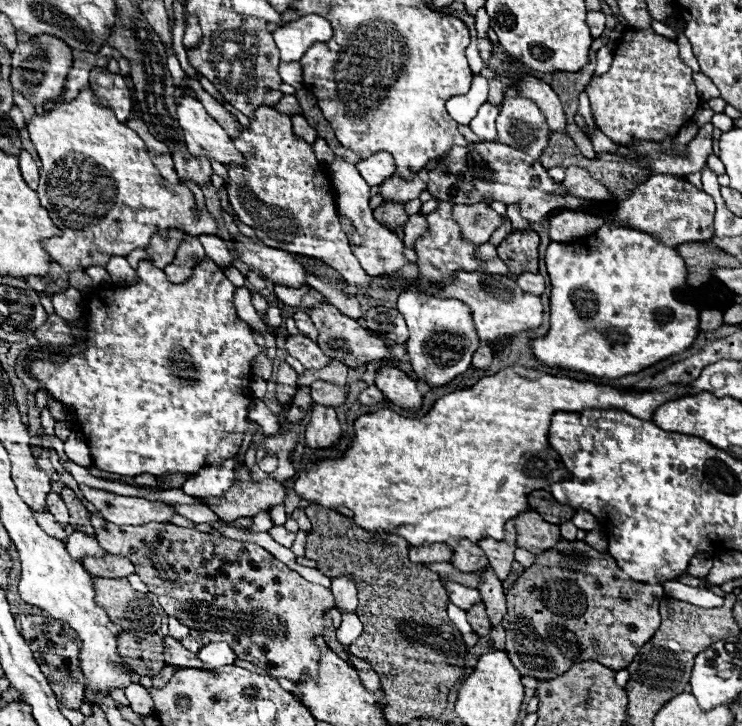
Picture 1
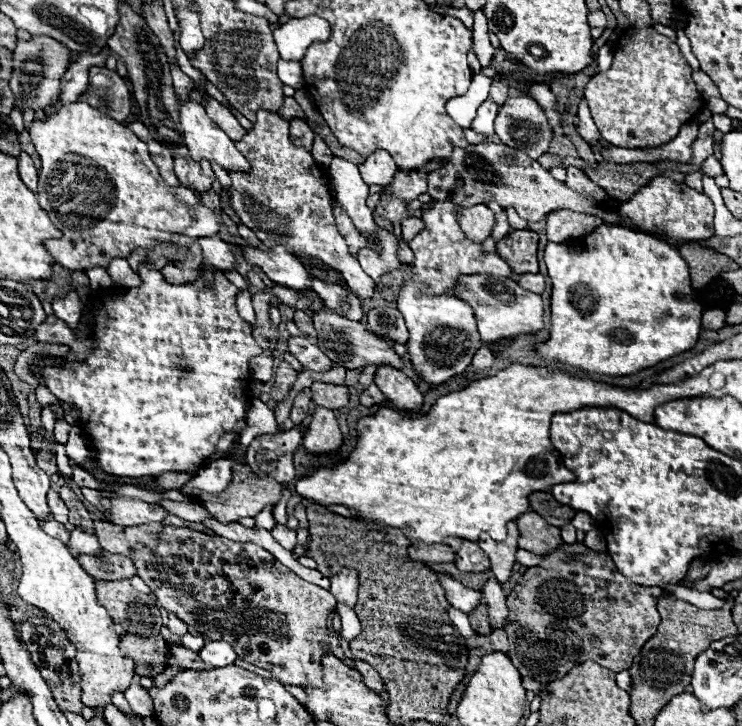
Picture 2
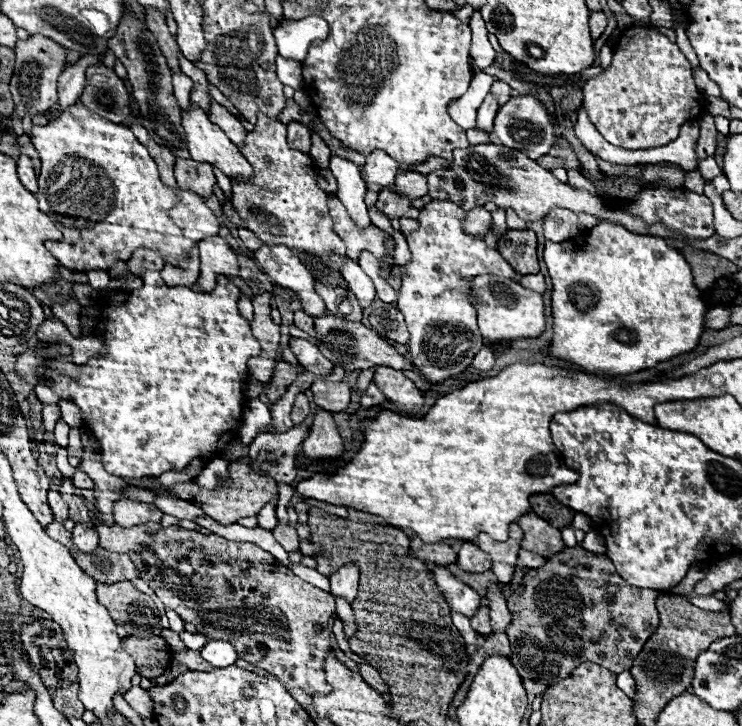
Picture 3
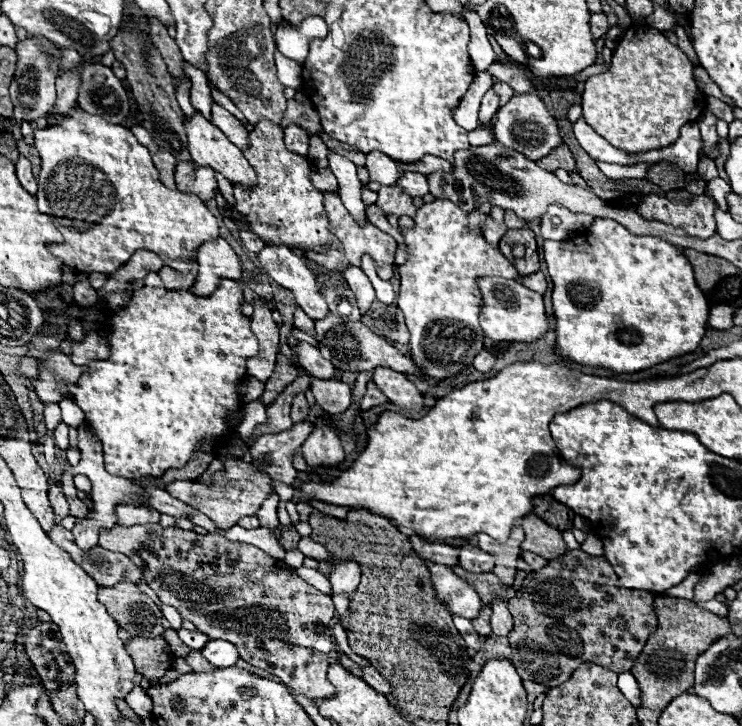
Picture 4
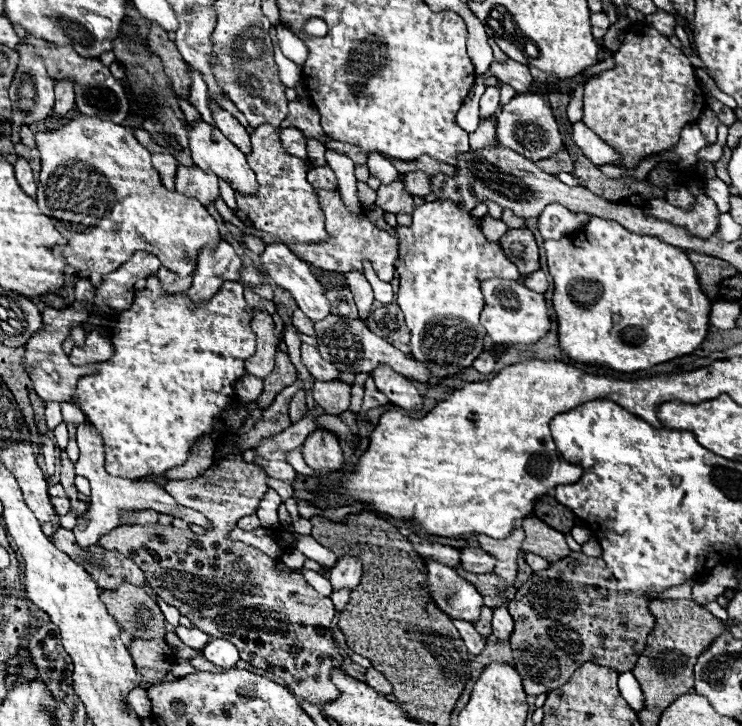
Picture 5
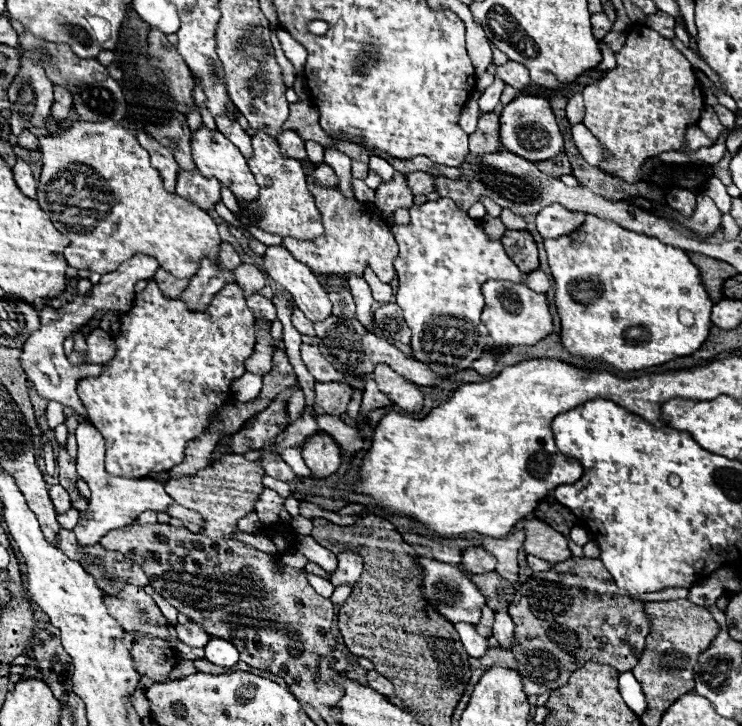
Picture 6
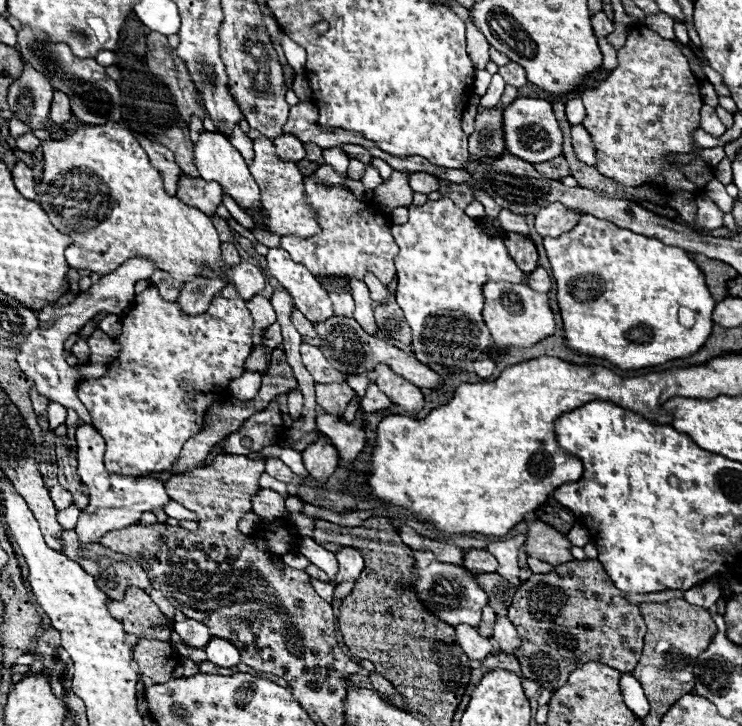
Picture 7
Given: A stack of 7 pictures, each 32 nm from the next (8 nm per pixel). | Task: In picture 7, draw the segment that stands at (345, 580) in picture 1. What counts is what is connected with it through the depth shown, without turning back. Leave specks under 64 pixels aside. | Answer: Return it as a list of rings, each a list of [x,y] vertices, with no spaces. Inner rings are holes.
[[[344,546],[338,550],[336,554],[338,562],[340,562],[340,570],[336,574],[336,584],[344,582],[344,580],[358,580],[362,568],[364,568],[364,560],[362,560],[362,554],[356,552],[356,548],[350,548],[350,546]]]

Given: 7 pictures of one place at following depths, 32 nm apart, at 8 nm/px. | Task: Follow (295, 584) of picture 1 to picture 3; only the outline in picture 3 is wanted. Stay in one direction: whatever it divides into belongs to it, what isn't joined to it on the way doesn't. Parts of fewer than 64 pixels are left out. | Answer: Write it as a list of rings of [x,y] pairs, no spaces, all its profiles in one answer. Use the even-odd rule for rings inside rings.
[[[140,524],[132,528],[98,526],[98,534],[102,548],[118,554],[128,554],[140,570],[142,580],[148,582],[162,604],[174,608],[182,616],[182,620],[192,622],[198,632],[202,632],[210,640],[226,640],[234,644],[242,660],[268,670],[288,688],[302,688],[308,696],[332,692],[324,676],[326,658],[334,656],[330,644],[332,630],[328,626],[330,618],[334,616],[332,594],[300,580],[296,574],[292,574],[290,568],[282,566],[262,548],[244,542],[228,542],[218,534],[204,536],[200,532],[184,530],[178,526],[162,528],[160,524]]]

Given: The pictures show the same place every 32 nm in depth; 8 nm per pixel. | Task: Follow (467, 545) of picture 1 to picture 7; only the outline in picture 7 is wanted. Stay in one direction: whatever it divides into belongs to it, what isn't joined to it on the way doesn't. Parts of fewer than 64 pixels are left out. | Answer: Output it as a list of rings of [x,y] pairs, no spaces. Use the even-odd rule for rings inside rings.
[[[468,550],[464,556],[464,568],[472,574],[492,574],[498,570],[498,560],[486,550]]]

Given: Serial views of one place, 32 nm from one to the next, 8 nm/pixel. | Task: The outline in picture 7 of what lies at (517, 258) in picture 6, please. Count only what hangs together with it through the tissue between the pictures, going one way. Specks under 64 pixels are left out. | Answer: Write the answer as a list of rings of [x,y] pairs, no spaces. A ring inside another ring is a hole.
[[[508,232],[504,236],[504,242],[506,242],[506,248],[508,248],[508,254],[522,268],[522,272],[530,274],[532,270],[536,269],[536,266],[538,266],[538,252],[528,238]]]

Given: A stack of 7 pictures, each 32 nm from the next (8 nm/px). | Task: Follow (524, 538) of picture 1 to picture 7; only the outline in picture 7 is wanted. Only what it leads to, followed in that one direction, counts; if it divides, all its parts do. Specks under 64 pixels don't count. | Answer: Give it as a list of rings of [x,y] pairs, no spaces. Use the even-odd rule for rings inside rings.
[[[538,520],[528,526],[526,550],[530,556],[538,560],[546,560],[552,566],[558,566],[564,564],[566,560],[572,560],[570,548],[572,544],[568,542],[568,538],[556,532],[552,526]]]

